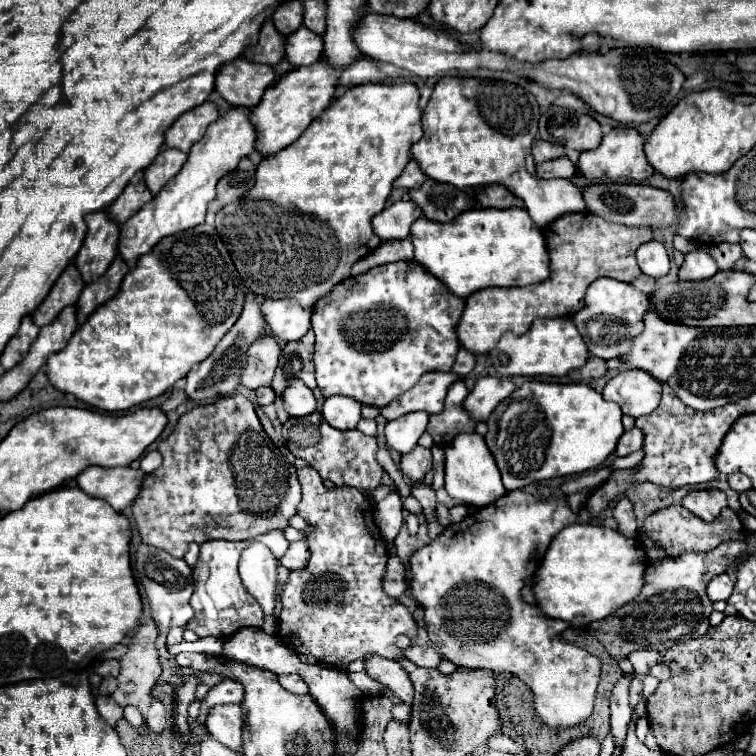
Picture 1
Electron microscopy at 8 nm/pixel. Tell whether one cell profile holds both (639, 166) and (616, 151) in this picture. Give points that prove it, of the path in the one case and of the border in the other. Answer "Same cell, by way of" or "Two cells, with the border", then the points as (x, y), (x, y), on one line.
Same cell, by way of (628, 159)

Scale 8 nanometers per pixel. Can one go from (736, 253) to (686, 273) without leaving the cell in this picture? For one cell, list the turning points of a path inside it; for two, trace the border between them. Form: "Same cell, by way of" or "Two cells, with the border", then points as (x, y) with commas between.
Two cells, with the border (697, 249), (704, 249), (705, 251), (708, 251), (708, 254), (712, 256), (712, 258), (716, 261), (719, 271)

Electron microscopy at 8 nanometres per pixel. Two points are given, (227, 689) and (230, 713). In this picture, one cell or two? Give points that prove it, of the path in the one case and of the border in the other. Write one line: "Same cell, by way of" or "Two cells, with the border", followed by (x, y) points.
Two cells, with the border (205, 725), (209, 711), (214, 706), (222, 704), (240, 705)

